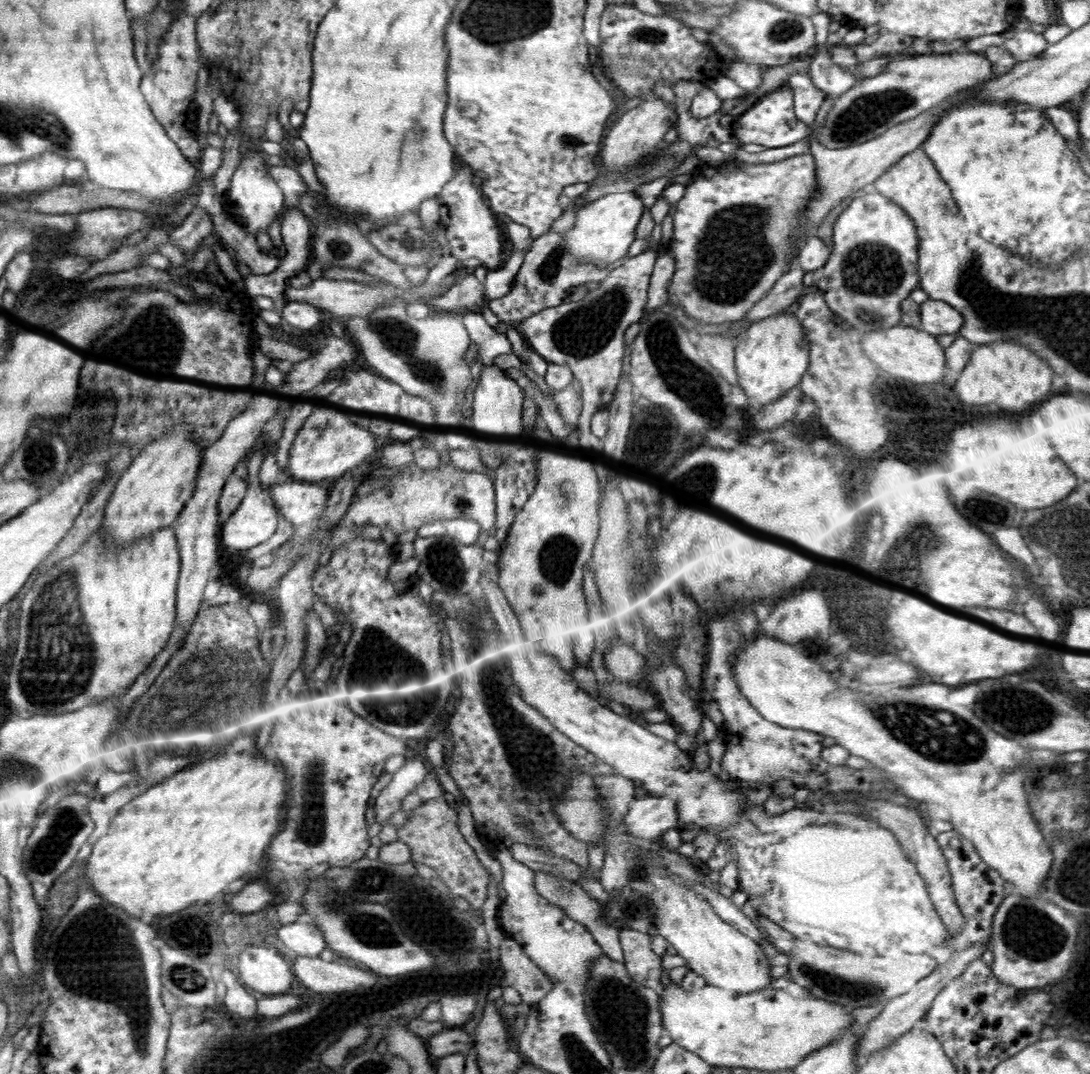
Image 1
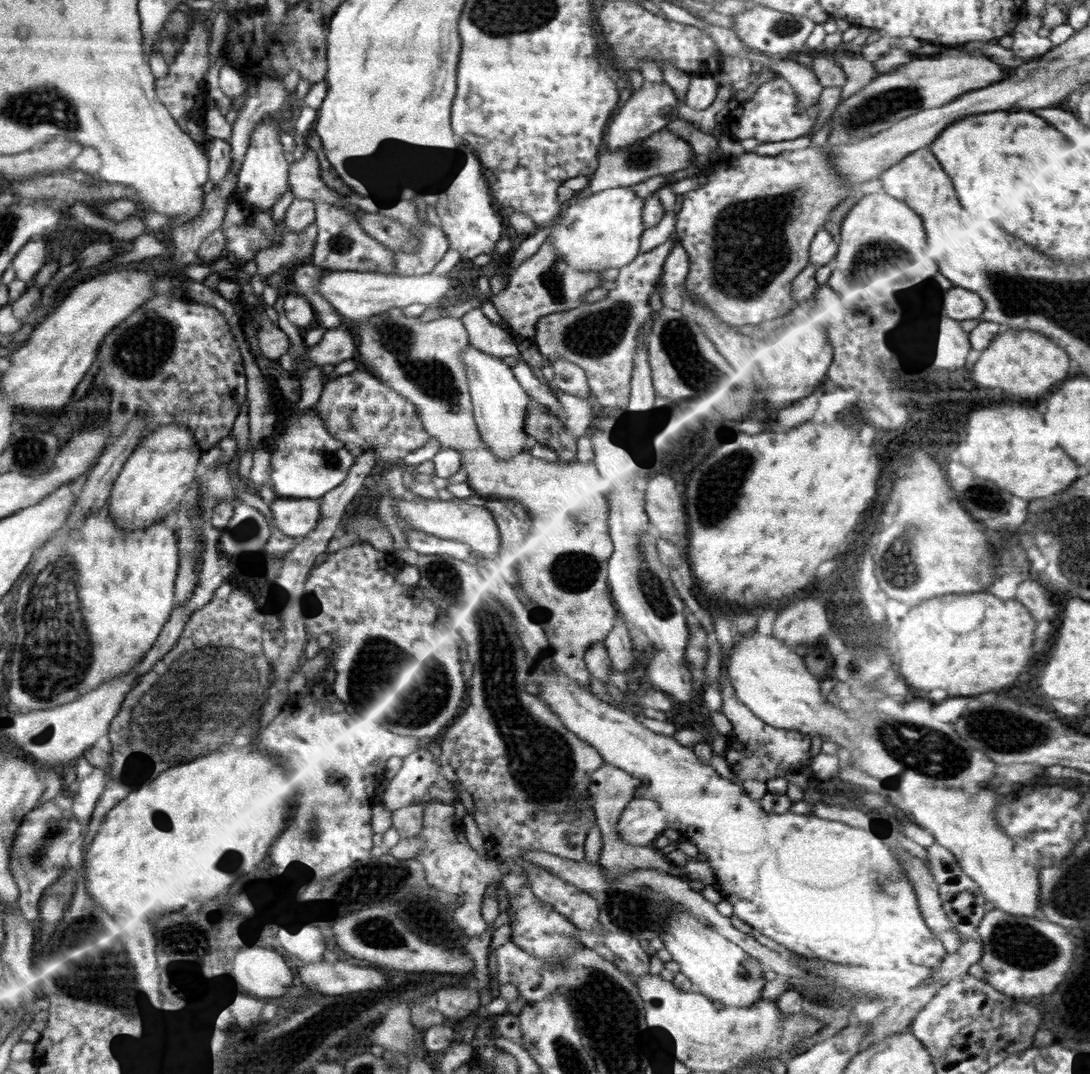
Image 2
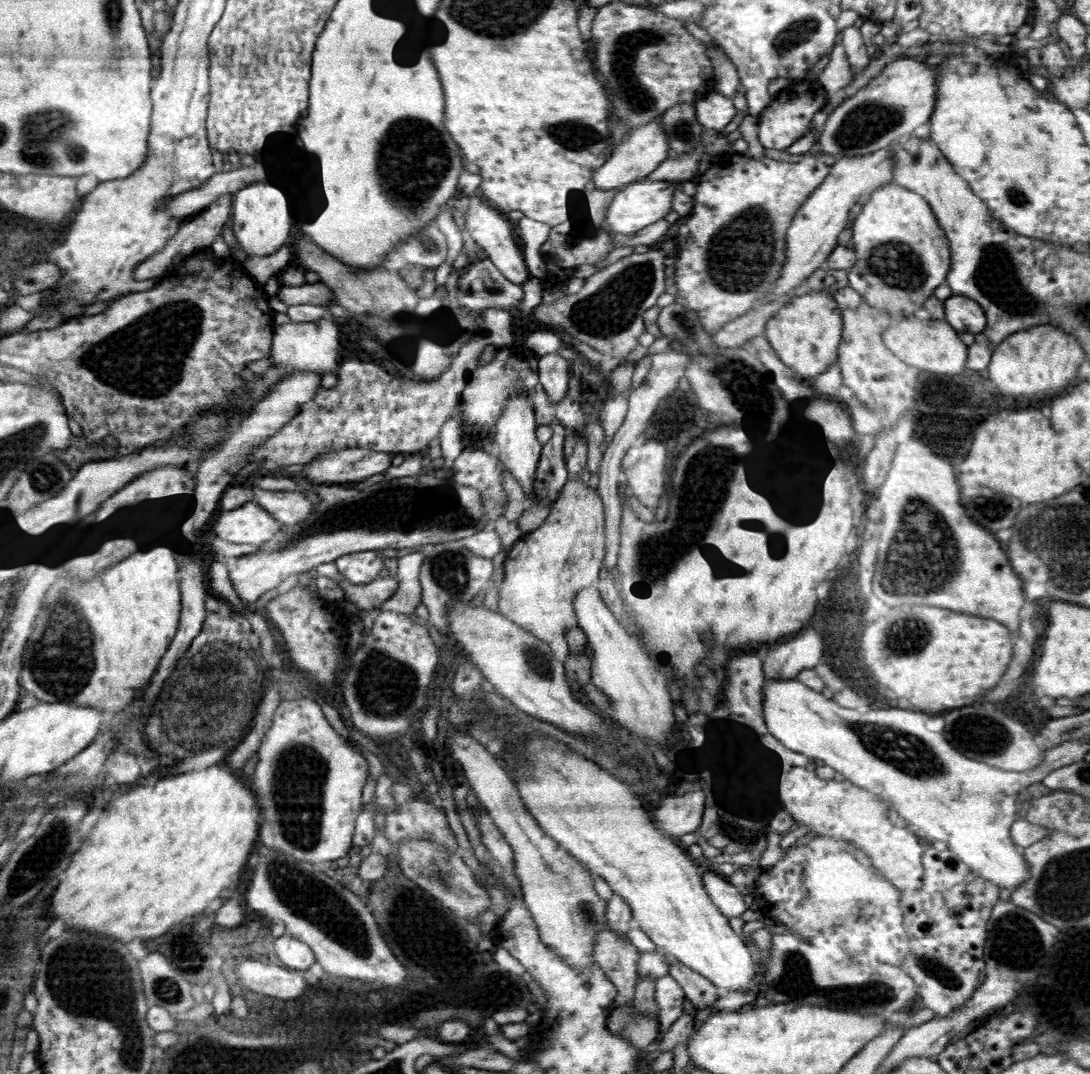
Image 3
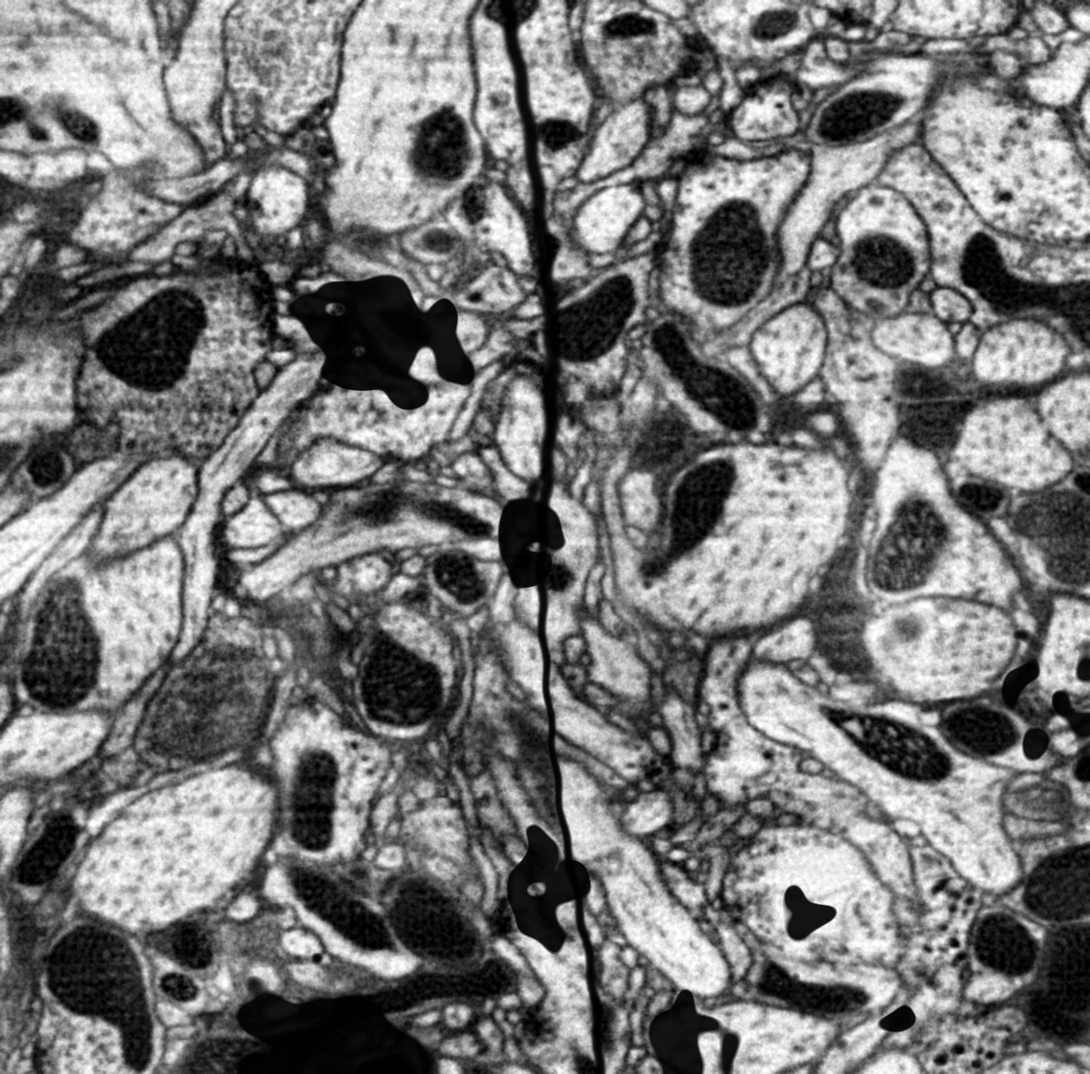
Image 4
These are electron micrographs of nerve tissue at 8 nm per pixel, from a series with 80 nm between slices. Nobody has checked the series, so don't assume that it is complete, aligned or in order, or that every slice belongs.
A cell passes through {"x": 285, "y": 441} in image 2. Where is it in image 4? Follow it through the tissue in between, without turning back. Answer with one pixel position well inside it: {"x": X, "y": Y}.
{"x": 329, "y": 464}

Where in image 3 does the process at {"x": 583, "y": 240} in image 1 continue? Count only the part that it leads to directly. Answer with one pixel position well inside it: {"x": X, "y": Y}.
{"x": 639, "y": 205}

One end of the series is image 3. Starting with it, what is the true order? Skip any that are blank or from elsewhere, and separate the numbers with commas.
3, 4, 1, 2

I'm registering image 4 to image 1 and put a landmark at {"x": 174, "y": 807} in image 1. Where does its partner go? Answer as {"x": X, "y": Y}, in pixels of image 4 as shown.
{"x": 172, "y": 810}

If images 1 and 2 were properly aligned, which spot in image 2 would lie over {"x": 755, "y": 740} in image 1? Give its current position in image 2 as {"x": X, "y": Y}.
{"x": 753, "y": 744}

